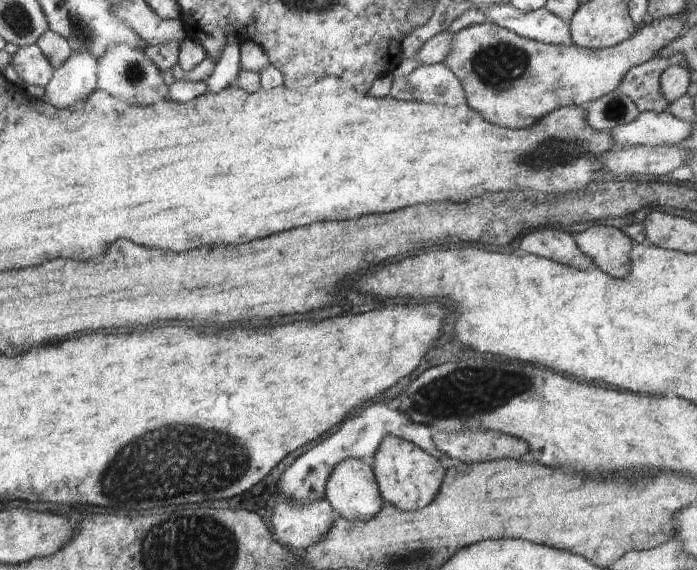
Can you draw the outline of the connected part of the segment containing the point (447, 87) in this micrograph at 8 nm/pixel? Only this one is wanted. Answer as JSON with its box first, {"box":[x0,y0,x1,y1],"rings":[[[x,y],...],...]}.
{"box":[406,63,466,106],"rings":[[[444,63],[418,66],[414,72],[406,75],[406,82],[412,88],[414,100],[446,106],[466,104],[460,80],[444,66]]]}

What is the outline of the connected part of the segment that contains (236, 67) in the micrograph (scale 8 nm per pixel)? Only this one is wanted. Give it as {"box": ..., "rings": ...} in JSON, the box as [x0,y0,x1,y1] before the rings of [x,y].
{"box":[205,30,241,94],"rings":[[[228,30],[228,48],[224,48],[226,52],[222,54],[220,62],[217,62],[212,76],[205,82],[208,85],[208,92],[218,94],[224,88],[238,87],[236,78],[238,78],[238,72],[241,69],[239,49],[236,34],[233,30]]]}

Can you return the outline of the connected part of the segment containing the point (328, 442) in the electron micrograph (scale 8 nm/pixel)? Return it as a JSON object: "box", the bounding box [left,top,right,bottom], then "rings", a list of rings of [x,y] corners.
{"box":[277,402,457,506],"rings":[[[376,402],[370,404],[366,408],[360,408],[356,414],[352,414],[348,420],[340,423],[338,430],[332,432],[330,436],[326,436],[326,440],[322,440],[316,444],[306,454],[302,454],[300,458],[295,458],[294,464],[288,466],[282,478],[278,480],[277,496],[281,500],[290,500],[294,506],[306,506],[312,502],[318,502],[325,496],[325,486],[332,474],[332,470],[342,460],[356,459],[371,461],[380,441],[386,436],[395,436],[402,440],[407,440],[428,454],[438,458],[445,469],[452,468],[457,462],[454,458],[446,456],[436,448],[433,438],[437,433],[436,428],[430,428],[426,425],[418,425],[412,422],[404,412],[396,410],[392,402]]]}

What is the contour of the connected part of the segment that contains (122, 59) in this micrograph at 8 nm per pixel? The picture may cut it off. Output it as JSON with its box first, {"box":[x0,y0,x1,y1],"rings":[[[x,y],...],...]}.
{"box":[97,44,169,106],"rings":[[[114,44],[97,60],[97,87],[104,92],[122,98],[132,106],[148,106],[169,98],[169,86],[164,82],[160,70],[154,66],[144,51],[130,48],[126,44]]]}

